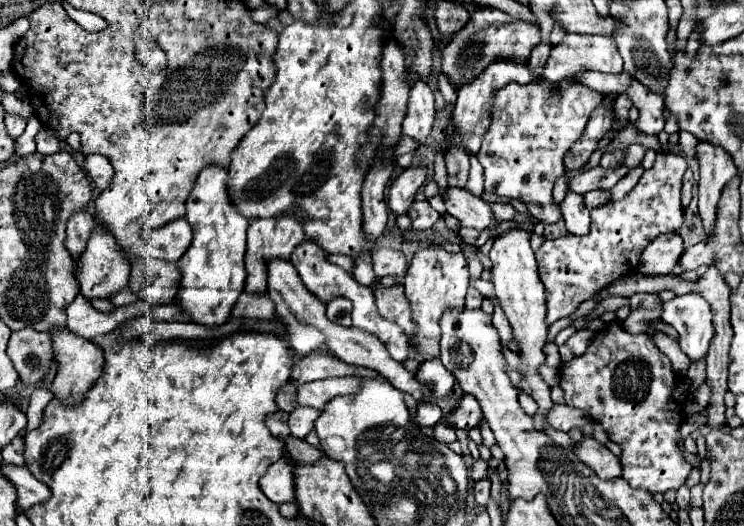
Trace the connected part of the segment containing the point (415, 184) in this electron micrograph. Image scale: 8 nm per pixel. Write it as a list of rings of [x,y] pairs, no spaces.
[[[406,168],[390,186],[388,194],[388,206],[396,216],[402,216],[408,212],[408,208],[414,202],[416,190],[424,184],[426,170],[424,168]]]

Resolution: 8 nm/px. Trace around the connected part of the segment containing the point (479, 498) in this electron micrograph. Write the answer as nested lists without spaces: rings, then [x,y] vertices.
[[[488,478],[476,480],[476,484],[474,484],[474,498],[482,506],[488,504],[488,500],[490,500],[490,480]]]

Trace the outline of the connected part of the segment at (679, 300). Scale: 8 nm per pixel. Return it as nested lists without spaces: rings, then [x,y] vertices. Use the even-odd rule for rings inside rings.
[[[688,292],[664,302],[662,322],[674,326],[680,334],[682,352],[694,362],[704,358],[714,336],[712,310],[700,292]]]

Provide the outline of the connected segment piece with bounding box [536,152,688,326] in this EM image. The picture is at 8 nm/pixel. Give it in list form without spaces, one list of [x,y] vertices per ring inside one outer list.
[[[658,152],[654,166],[646,170],[640,182],[622,198],[610,200],[592,210],[592,228],[588,236],[564,234],[554,240],[544,240],[536,252],[540,280],[546,286],[546,324],[572,314],[584,300],[594,298],[602,288],[640,266],[642,250],[660,234],[676,232],[684,222],[680,202],[682,178],[688,164],[682,154]]]

